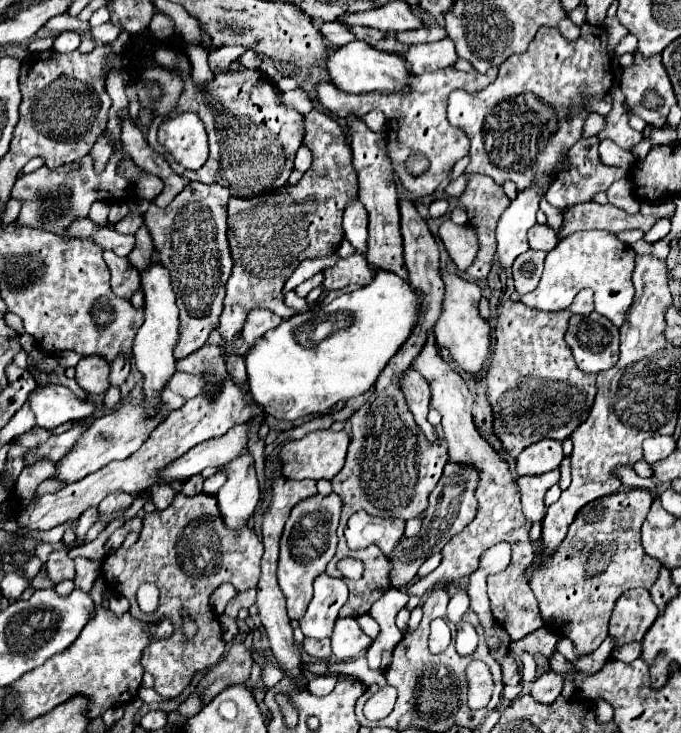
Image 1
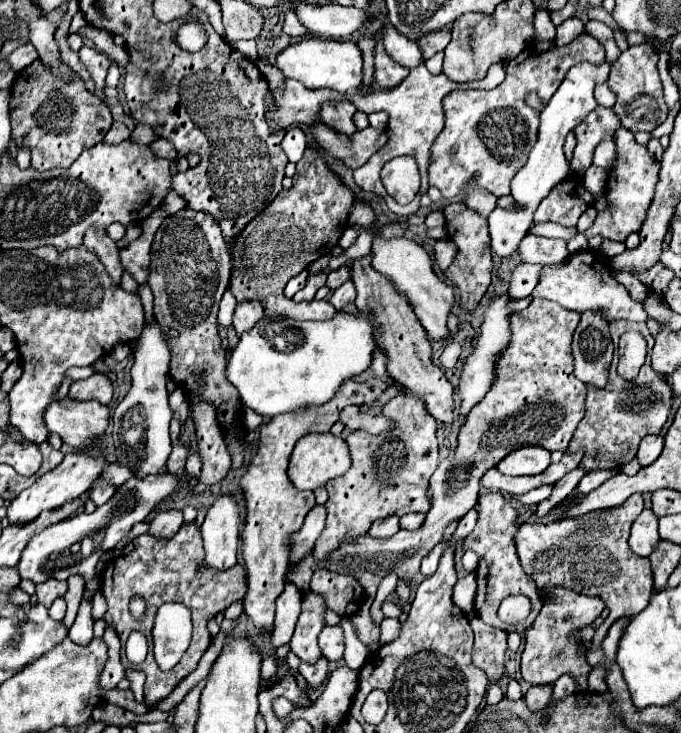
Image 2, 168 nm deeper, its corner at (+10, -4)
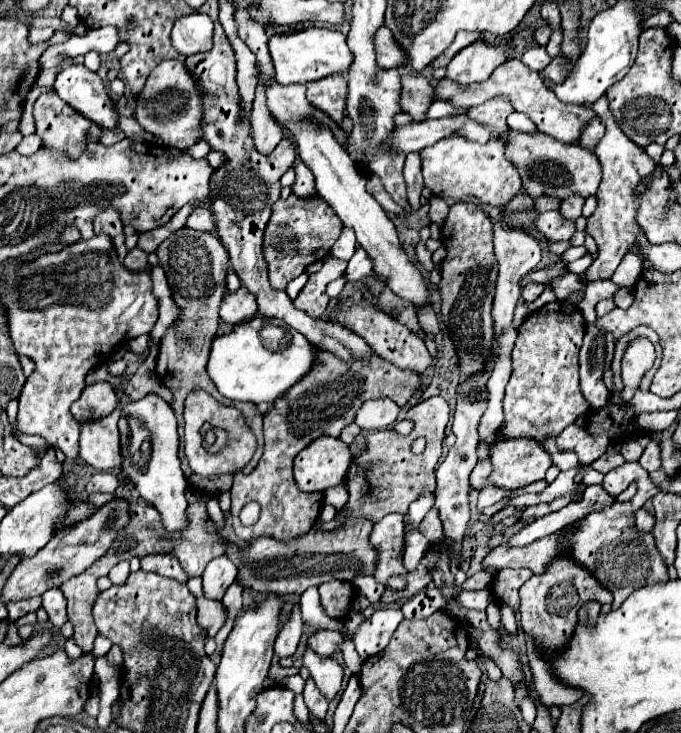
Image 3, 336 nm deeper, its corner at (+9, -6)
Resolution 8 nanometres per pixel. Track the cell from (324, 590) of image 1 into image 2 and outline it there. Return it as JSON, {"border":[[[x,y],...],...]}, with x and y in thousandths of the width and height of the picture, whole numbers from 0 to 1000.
{"border":[[[449,809],[443,823],[443,839],[438,844],[432,869],[426,874],[426,885],[446,902],[446,905],[467,905],[473,899],[467,883],[467,864],[476,855],[476,831],[479,823],[464,809]]]}

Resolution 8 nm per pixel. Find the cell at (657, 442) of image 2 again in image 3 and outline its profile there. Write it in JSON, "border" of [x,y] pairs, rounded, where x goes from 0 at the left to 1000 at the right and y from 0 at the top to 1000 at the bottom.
{"border":[[[962,596],[953,599],[941,626],[938,626],[938,634],[947,640],[947,643],[959,643],[971,634],[971,613],[968,613],[968,602]]]}

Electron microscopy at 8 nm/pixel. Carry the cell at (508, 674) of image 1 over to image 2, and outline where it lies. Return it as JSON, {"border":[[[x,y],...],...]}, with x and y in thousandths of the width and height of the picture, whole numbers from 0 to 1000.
{"border":[[[699,836],[690,842],[690,855],[696,861],[696,888],[693,902],[699,910],[711,913],[720,929],[731,929],[740,913],[743,894],[743,864],[737,858],[714,853]]]}

